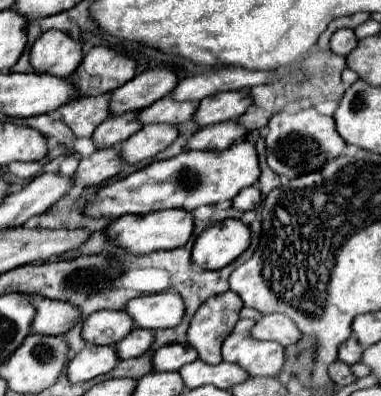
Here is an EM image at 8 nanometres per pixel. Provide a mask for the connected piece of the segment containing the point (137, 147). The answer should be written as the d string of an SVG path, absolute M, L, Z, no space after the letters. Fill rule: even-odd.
M145 125L141 131L131 135L125 143L121 143L119 153L125 165L135 165L143 159L151 159L157 153L165 151L177 139L175 125Z

